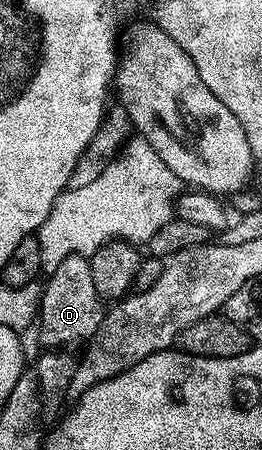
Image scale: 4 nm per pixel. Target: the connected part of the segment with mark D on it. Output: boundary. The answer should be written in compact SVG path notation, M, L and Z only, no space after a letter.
M78 255L63 259L55 271L48 274L47 280L49 282L44 282L39 316L35 322L35 329L38 329L38 333L35 333L36 340L41 340L45 344L44 348L49 351L61 351L73 347L69 345L80 346L88 342L107 312L103 299L95 291L95 283L91 280L89 257Z

